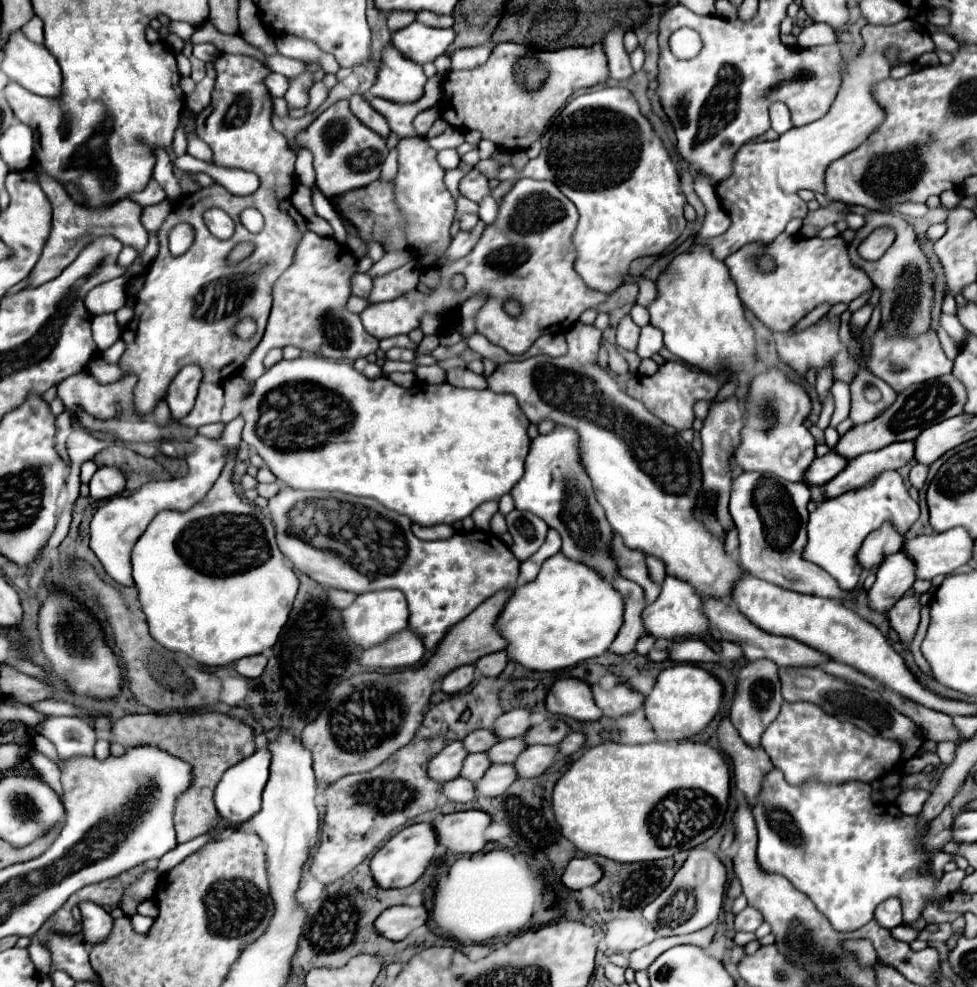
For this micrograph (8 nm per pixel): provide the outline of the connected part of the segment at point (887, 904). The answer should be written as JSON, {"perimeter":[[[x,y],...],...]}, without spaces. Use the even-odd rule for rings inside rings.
{"perimeter":[[[887,898],[883,900],[873,914],[875,922],[881,924],[883,928],[895,928],[901,924],[901,902],[897,898]]]}

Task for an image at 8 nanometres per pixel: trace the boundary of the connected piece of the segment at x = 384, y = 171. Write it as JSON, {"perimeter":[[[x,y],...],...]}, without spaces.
{"perimeter":[[[396,148],[392,149],[387,158],[385,158],[385,162],[381,164],[381,173],[380,179],[383,182],[390,181],[395,178],[398,170],[398,152]]]}

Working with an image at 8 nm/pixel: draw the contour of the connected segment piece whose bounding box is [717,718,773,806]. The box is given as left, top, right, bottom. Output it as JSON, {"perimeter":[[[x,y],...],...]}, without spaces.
{"perimeter":[[[725,718],[721,722],[717,738],[719,738],[721,750],[727,756],[731,756],[731,760],[733,760],[737,788],[747,798],[747,804],[755,806],[757,796],[759,796],[761,786],[763,786],[763,780],[765,780],[767,772],[773,770],[773,764],[771,764],[769,756],[763,752],[763,748],[747,746],[741,740],[741,736],[737,734],[737,730],[733,728],[729,718]]]}

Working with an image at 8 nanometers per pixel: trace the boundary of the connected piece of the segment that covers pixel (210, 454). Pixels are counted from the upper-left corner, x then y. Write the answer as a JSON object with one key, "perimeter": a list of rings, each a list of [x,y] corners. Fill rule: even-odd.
{"perimeter":[[[235,418],[225,426],[225,432],[221,438],[205,438],[205,436],[193,436],[189,442],[193,446],[193,452],[187,456],[189,464],[189,474],[183,478],[173,478],[173,480],[153,480],[143,484],[139,490],[135,490],[131,496],[113,496],[109,498],[93,516],[91,520],[91,550],[95,556],[101,560],[105,572],[123,586],[135,586],[133,576],[131,576],[131,550],[139,536],[145,532],[149,522],[163,510],[177,510],[177,512],[187,512],[193,508],[215,484],[219,478],[227,456],[231,452],[237,452],[237,446],[241,442],[241,428],[243,420]]]}

